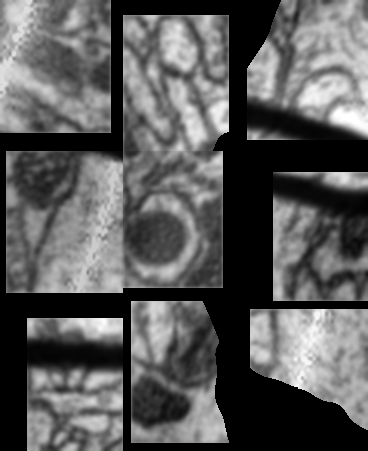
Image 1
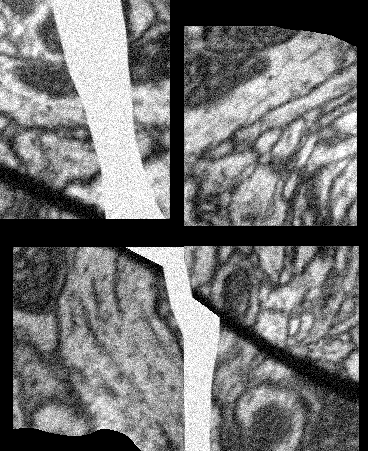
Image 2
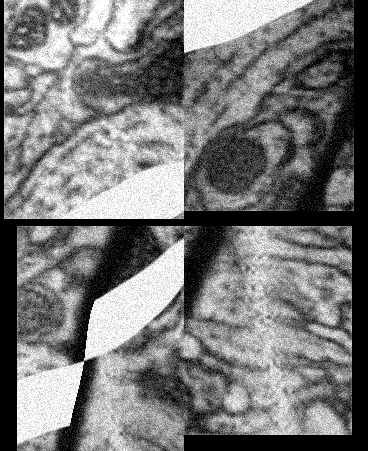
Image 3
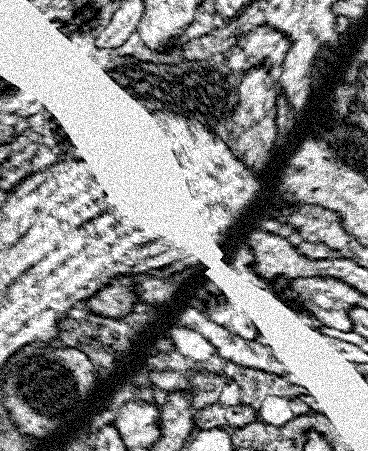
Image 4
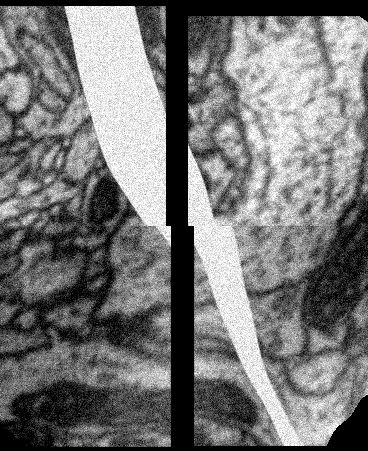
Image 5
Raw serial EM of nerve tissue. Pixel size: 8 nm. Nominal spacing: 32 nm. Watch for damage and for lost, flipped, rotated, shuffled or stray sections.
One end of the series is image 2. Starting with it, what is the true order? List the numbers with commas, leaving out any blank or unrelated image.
2, 5, 1, 4, 3

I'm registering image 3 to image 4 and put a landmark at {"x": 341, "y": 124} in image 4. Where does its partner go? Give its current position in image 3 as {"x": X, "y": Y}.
{"x": 155, "y": 366}

